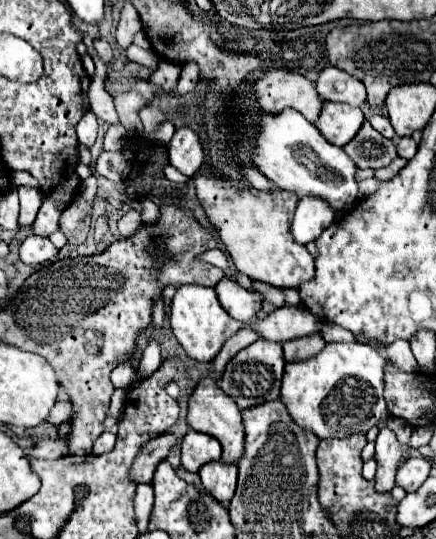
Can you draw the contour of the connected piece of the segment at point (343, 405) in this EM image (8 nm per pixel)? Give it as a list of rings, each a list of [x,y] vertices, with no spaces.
[[[398,340],[378,350],[360,342],[330,342],[314,358],[286,364],[280,400],[288,406],[290,416],[300,428],[322,440],[366,434],[374,424],[378,424],[378,420],[388,418],[382,396],[386,362],[392,362],[406,372],[418,368],[408,340]]]

